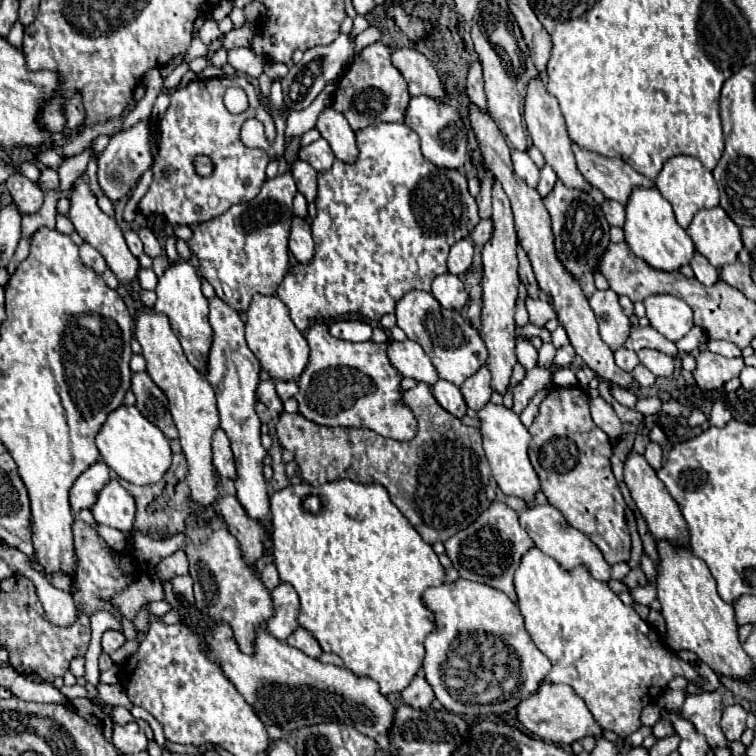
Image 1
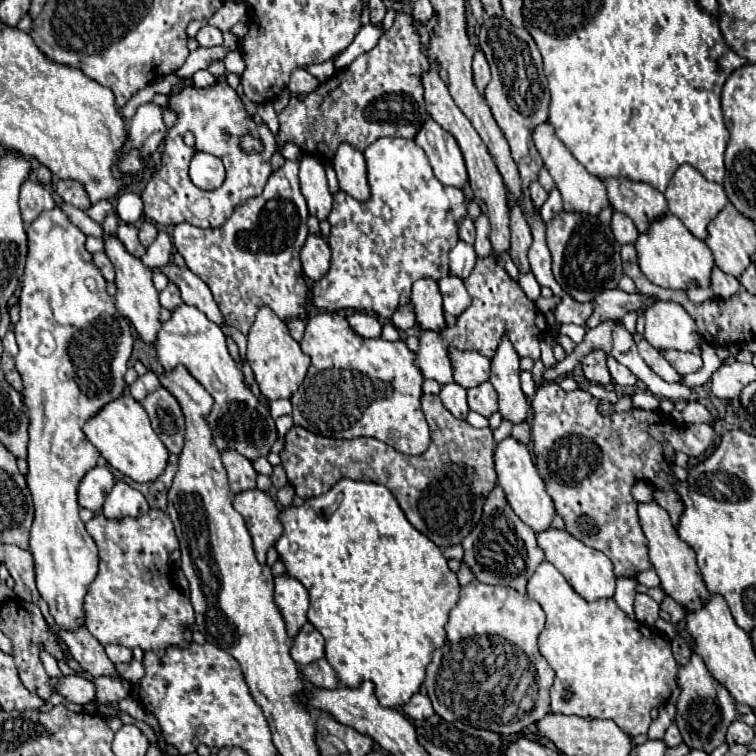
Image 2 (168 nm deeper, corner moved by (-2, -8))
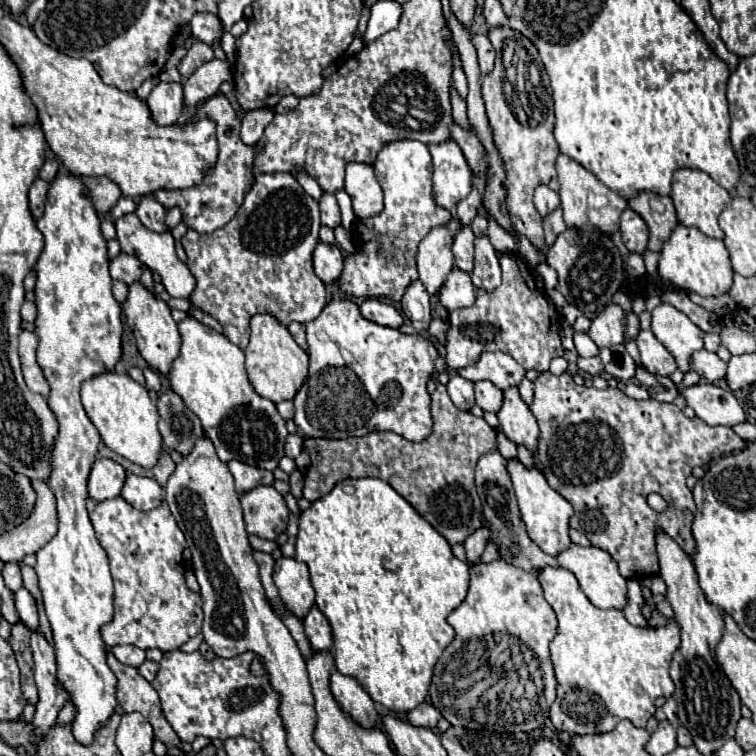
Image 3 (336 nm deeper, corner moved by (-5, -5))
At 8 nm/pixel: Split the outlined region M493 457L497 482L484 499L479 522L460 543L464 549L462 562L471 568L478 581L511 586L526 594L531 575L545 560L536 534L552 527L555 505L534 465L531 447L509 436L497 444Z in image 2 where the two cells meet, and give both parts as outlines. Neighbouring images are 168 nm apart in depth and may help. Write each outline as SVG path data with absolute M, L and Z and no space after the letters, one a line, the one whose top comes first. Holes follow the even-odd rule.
M509 436L497 444L493 457L497 473L496 484L502 487L508 503L511 504L519 519L528 525L535 534L551 528L551 521L556 515L555 505L534 465L531 447L519 443Z
M498 484L485 497L479 522L460 544L464 549L462 562L471 568L478 581L511 586L524 594L531 575L545 560L545 552L537 544L536 534L515 514Z

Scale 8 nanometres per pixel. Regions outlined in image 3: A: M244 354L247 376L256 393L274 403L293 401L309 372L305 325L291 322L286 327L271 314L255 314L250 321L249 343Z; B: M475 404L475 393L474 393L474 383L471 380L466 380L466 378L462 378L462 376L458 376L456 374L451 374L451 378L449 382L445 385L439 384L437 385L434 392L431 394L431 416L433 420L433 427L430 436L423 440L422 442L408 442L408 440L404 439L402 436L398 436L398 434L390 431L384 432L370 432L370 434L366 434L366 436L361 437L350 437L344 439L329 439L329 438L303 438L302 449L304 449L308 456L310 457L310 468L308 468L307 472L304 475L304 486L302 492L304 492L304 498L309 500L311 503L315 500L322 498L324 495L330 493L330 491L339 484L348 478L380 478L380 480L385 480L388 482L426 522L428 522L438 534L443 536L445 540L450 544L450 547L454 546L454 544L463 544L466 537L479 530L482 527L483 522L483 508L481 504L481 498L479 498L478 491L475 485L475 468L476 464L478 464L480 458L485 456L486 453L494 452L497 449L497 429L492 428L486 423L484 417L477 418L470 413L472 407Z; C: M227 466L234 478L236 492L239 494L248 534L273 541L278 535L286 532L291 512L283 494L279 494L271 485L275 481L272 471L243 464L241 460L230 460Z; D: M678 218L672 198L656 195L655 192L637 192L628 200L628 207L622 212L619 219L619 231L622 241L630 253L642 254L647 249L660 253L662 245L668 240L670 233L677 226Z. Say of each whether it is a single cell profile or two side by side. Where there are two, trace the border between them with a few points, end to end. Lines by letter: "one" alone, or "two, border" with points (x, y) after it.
A: two, border (287, 326), (287, 330), (293, 339), (306, 351)
B: two, border (445, 384), (449, 399), (459, 409), (468, 411)
C: two, border (270, 485), (256, 485), (239, 495)
D: two, border (626, 207), (633, 209), (645, 223), (648, 231), (647, 248)

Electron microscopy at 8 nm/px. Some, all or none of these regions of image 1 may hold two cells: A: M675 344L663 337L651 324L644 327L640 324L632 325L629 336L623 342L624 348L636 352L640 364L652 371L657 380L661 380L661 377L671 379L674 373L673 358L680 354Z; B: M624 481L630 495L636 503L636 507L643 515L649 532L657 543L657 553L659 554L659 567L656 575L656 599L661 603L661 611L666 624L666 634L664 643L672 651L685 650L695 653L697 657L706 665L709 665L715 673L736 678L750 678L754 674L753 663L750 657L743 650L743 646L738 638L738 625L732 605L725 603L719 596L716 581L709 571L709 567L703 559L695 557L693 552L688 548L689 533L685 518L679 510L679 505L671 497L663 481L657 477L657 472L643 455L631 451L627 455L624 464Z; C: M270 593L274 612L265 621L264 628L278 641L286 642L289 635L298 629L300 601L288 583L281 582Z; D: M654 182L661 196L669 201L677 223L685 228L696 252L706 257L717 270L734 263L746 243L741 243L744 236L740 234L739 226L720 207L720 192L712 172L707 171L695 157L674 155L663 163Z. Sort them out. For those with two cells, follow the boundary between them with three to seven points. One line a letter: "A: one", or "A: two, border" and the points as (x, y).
A: two, border (636, 352), (640, 348), (648, 347), (661, 350), (674, 357)
B: two, border (655, 541), (664, 538), (687, 546)
C: one
D: two, border (719, 206), (702, 208), (692, 217), (685, 228)

